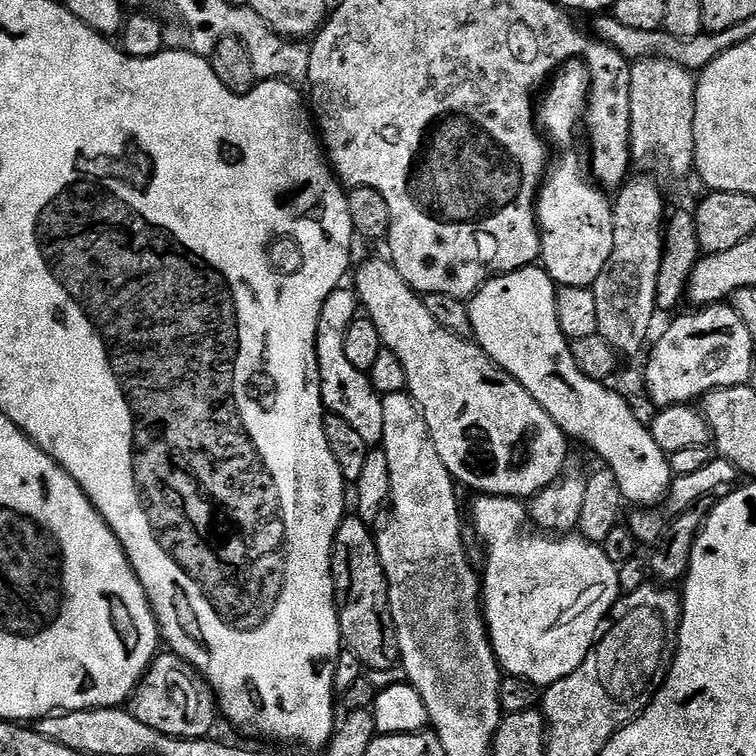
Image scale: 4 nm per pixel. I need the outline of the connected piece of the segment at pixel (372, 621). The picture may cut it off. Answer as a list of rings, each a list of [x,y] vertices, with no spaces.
[[[359,514],[345,515],[334,534],[332,577],[336,587],[336,606],[340,610],[340,639],[343,647],[352,652],[365,669],[390,671],[397,667],[400,664],[400,647],[388,605],[386,574],[373,529]]]

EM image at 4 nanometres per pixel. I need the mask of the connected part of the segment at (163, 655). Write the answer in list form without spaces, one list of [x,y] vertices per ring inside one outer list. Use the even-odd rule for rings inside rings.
[[[167,650],[161,651],[144,671],[140,684],[130,701],[130,711],[150,730],[158,730],[163,736],[183,740],[203,740],[213,735],[212,727],[218,721],[216,694],[204,679],[198,679],[195,668],[191,668],[180,656]]]

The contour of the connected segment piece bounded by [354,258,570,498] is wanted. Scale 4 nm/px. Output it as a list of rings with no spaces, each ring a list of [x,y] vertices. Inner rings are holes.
[[[391,259],[368,260],[356,272],[354,291],[359,303],[366,311],[367,319],[378,326],[378,334],[382,338],[385,349],[392,352],[402,362],[402,370],[406,370],[407,393],[420,408],[428,427],[430,438],[434,442],[434,450],[438,450],[438,458],[450,470],[452,479],[457,485],[473,488],[473,493],[482,496],[514,496],[531,498],[560,479],[568,460],[569,437],[565,436],[534,402],[534,398],[510,373],[503,372],[489,356],[481,350],[480,345],[471,339],[450,334],[426,310],[423,299],[398,274]]]

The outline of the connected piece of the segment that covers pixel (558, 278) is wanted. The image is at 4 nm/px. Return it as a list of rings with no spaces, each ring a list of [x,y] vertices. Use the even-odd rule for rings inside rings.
[[[564,152],[553,159],[550,171],[545,175],[544,183],[536,197],[536,222],[540,225],[540,258],[539,263],[550,274],[552,281],[561,288],[578,286],[591,288],[593,282],[602,274],[602,266],[614,250],[614,218],[612,217],[612,200],[604,197],[605,193],[587,175],[586,164],[580,161],[576,152]]]

